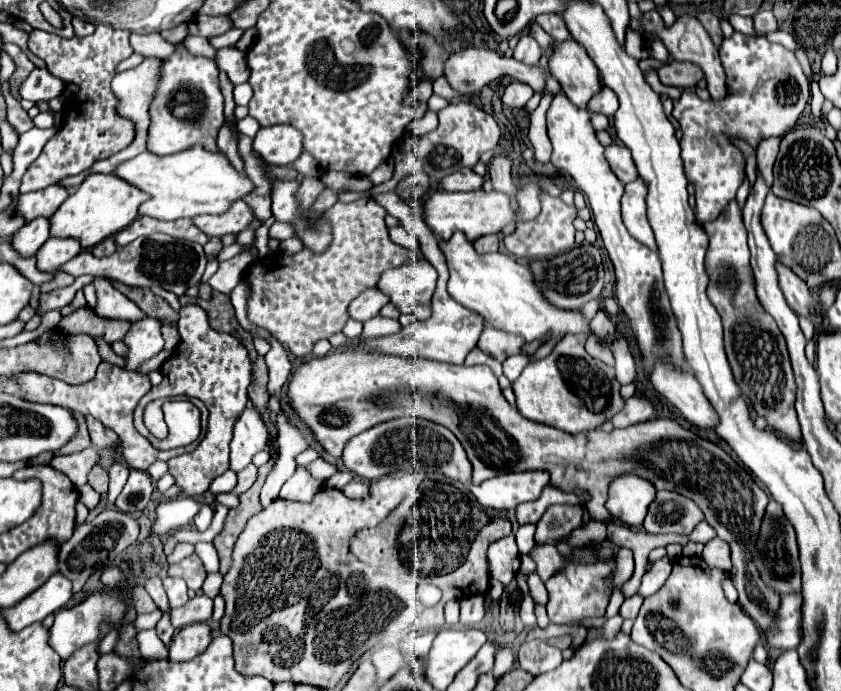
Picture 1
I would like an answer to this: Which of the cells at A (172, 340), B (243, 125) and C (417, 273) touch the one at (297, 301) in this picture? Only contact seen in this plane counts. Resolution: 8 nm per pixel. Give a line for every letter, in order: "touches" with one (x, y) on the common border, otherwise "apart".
A: apart
B: apart
C: touches (397, 267)

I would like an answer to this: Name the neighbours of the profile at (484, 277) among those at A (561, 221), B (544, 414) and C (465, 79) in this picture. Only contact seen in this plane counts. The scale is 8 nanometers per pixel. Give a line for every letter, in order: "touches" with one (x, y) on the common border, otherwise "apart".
A: touches (514, 256)
B: touches (575, 334)
C: apart

